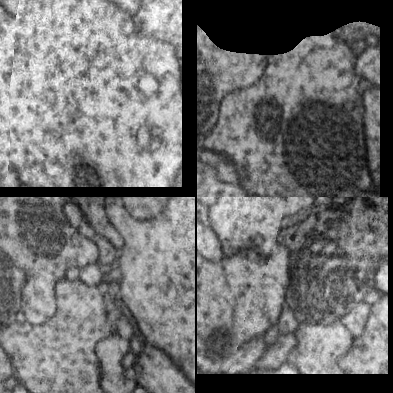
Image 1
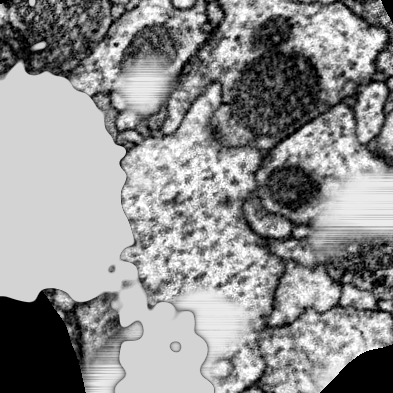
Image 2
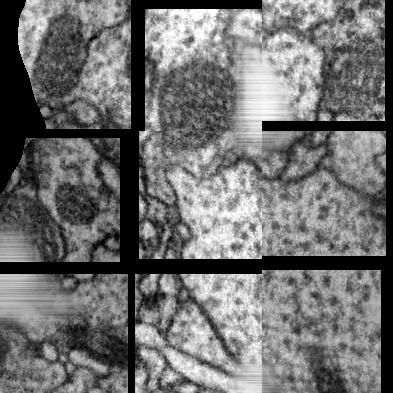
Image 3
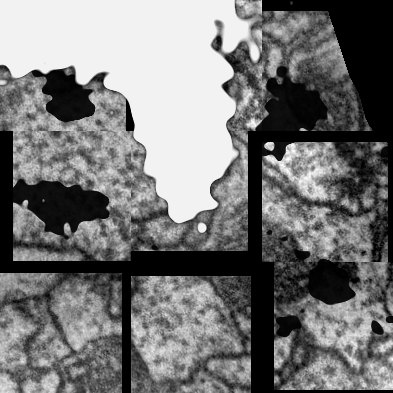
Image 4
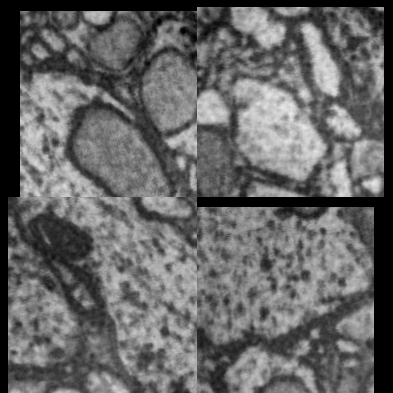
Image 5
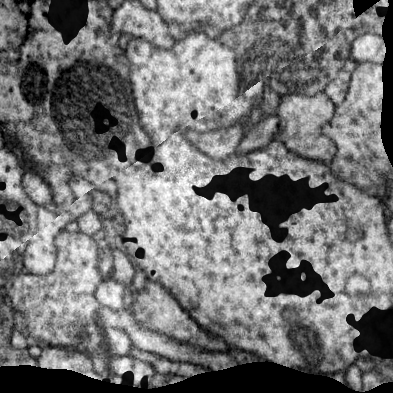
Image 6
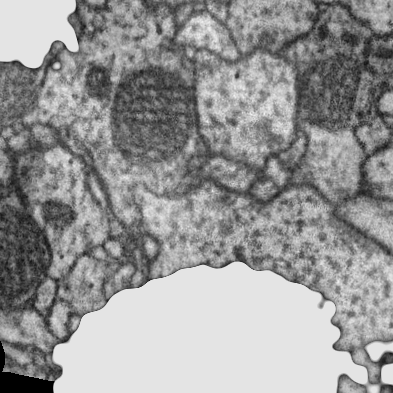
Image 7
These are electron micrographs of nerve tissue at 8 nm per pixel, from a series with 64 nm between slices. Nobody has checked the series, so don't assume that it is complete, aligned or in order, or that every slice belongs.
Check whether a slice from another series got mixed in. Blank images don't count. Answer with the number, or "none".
5

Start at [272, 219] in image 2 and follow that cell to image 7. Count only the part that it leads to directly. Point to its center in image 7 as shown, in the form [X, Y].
[240, 178]

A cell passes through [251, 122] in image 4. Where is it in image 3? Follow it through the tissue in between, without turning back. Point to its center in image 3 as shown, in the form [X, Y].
[147, 230]

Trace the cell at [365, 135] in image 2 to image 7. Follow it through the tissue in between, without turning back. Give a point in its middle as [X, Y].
[202, 31]

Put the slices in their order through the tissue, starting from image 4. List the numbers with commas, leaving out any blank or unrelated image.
4, 7, 3, 6, 1, 2

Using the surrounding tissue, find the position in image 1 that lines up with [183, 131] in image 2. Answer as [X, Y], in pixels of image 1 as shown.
[125, 228]

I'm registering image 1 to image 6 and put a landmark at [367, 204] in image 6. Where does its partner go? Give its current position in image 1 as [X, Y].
[166, 56]

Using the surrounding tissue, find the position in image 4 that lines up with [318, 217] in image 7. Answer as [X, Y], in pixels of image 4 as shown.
[89, 242]

